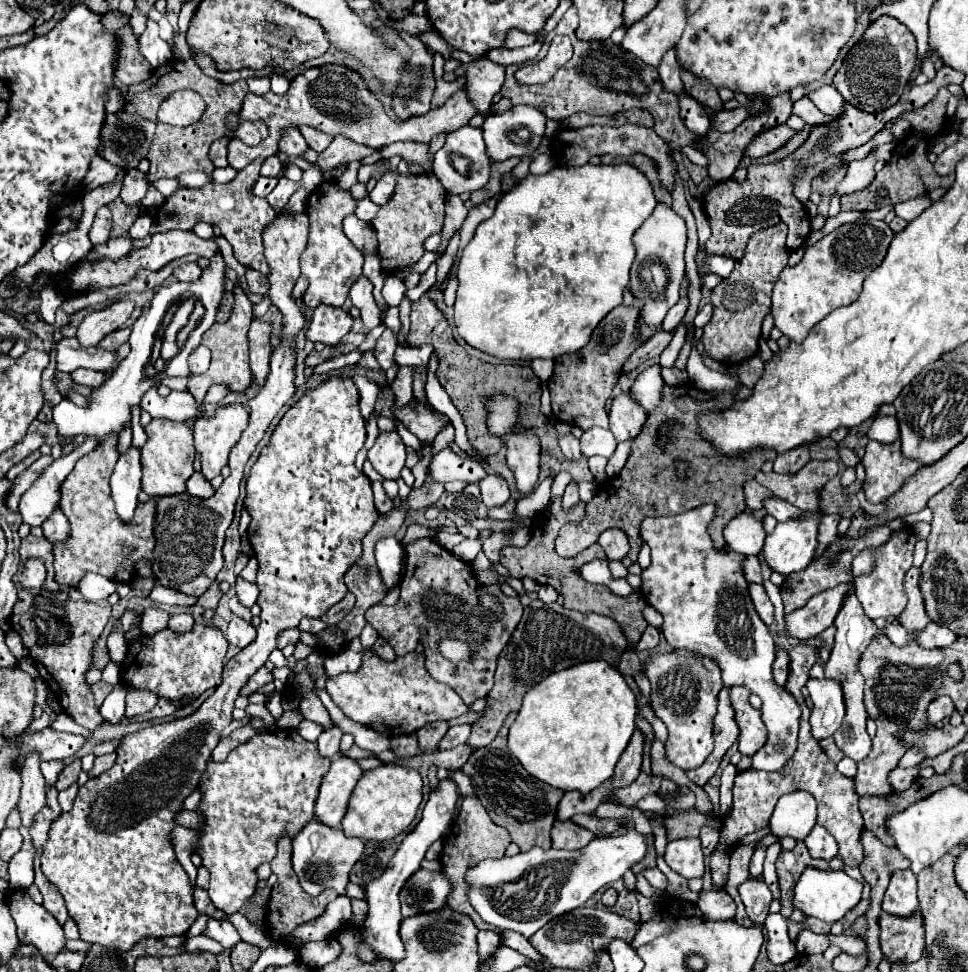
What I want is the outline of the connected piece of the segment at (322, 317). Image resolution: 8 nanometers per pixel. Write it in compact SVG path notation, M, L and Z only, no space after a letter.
M319 306L313 310L311 326L307 330L307 340L323 342L327 346L337 346L341 338L351 330L353 318L343 308Z

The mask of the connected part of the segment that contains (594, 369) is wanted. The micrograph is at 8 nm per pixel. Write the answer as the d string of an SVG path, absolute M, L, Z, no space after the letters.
M635 300L631 306L617 306L613 308L595 328L589 344L575 354L565 354L555 360L555 372L549 380L551 392L551 408L555 420L569 422L589 430L591 426L607 428L609 416L605 412L605 404L611 398L611 390L617 382L617 374L621 364L633 354L641 344L633 340L633 330L639 318L639 302Z

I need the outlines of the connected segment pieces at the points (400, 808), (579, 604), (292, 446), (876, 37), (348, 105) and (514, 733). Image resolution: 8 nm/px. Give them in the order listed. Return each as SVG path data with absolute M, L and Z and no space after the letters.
M383 764L379 768L365 770L355 786L355 792L351 794L347 812L341 820L341 830L345 836L357 836L361 840L391 840L405 832L413 822L421 798L421 776L415 770L397 764Z
M551 498L549 504L547 504L547 508L533 516L531 524L535 524L535 526L531 526L531 540L527 542L527 546L523 546L523 548L505 546L501 550L501 564L509 570L509 574L513 578L531 578L537 584L549 584L549 586L553 586L565 598L565 606L569 610L595 612L595 614L613 618L621 626L621 630L623 630L629 646L635 646L639 642L641 634L643 634L643 630L637 632L637 628L643 628L643 624L639 622L639 620L643 620L641 618L641 610L645 608L645 600L641 598L641 594L631 594L627 598L615 596L609 588L605 588L601 584L589 584L589 582L585 582L583 576L581 576L581 572L579 572L579 568L585 562L591 562L595 558L605 560L603 548L599 544L593 544L587 550L583 550L581 554L577 554L575 558L561 558L555 552L555 538L557 538L561 526L569 518L581 518L583 514L585 514L585 502L577 502L571 510L563 510L561 498Z
M329 376L323 384L319 384L317 388L313 390L307 390L299 402L295 402L287 412L285 416L281 418L281 422L277 424L277 428L273 430L271 434L271 440L269 444L261 450L257 462L253 464L251 468L251 474L247 478L247 496L245 496L245 508L251 516L251 524L247 528L247 536L249 536L249 544L255 552L255 558L259 562L259 572L257 572L257 586L259 586L259 600L257 604L261 606L261 624L257 626L257 638L247 646L243 648L237 656L233 656L229 660L229 664L225 666L223 670L223 680L219 684L219 688L199 706L199 710L187 718L179 718L179 720L173 720L173 722L165 722L165 724L157 724L157 726L149 726L149 728L143 728L135 734L127 734L121 742L121 746L117 748L117 760L113 764L113 768L109 768L107 772L103 772L101 776L97 778L91 778L87 780L87 784L83 788L79 788L79 794L75 798L75 804L69 812L63 812L51 826L49 830L49 840L45 844L45 850L43 850L43 856L41 856L41 870L43 874L47 876L47 880L51 880L51 884L55 884L67 904L67 912L69 916L77 922L79 926L79 934L81 934L81 940L85 942L97 942L101 946L107 946L107 948L117 948L117 950L131 950L133 944L141 938L147 938L147 936L155 936L155 938L165 938L165 936L181 936L185 934L193 922L197 920L197 910L193 906L193 886L189 882L189 876L187 872L183 870L183 866L177 862L175 858L175 852L173 852L173 846L169 842L169 834L171 830L175 828L175 812L181 810L181 804L183 800L197 788L199 784L199 778L203 776L203 770L205 770L205 764L211 760L211 752L213 748L217 746L219 738L221 738L221 730L231 722L231 712L233 712L233 702L235 698L239 696L241 688L247 684L249 676L255 674L269 658L269 654L277 648L277 636L279 632L283 630L289 630L289 628L297 628L301 618L321 618L333 604L337 604L339 600L343 600L343 596L347 594L347 586L345 586L345 572L351 568L351 564L355 564L355 560L359 560L361 556L361 540L363 536L371 530L371 526L375 524L375 520L379 518L379 512L375 510L373 506L373 492L371 492L371 480L355 468L355 456L357 452L363 448L363 442L365 442L365 420L359 412L359 392L357 392L357 386L353 382L353 378L341 378L341 376Z
M879 16L847 54L841 70L835 74L833 86L843 98L847 98L847 104L855 106L853 98L857 98L855 108L863 112L883 112L897 104L899 96L907 86L907 78L915 68L915 60L917 44L915 36L907 30L907 26L891 16Z
M327 64L327 66L311 68L311 70L305 70L303 74L299 74L291 82L291 88L285 96L277 96L273 92L267 92L265 96L255 96L249 92L245 96L245 102L241 108L241 118L249 120L249 122L263 120L268 126L269 135L255 148L249 148L241 140L231 140L229 142L229 166L233 166L235 170L243 170L255 158L273 156L277 152L277 142L281 138L281 132L287 126L297 128L297 126L307 124L307 126L319 128L321 132L327 132L331 136L343 134L357 144L381 148L381 146L387 146L397 140L413 140L413 142L429 144L429 140L435 134L441 134L441 132L447 134L447 132L461 128L475 114L477 114L477 108L465 96L465 84L463 84L441 108L431 110L429 114L419 116L419 118L397 120L381 108L381 102L375 98L375 94L371 94L365 88L365 82L361 80L359 74L355 74L349 68L339 66L339 64Z
M605 660L581 662L561 672L549 674L523 696L517 718L509 728L507 748L537 780L543 780L545 784L563 792L577 790L589 794L613 776L613 768L635 730L635 712L635 694L619 670L611 668Z

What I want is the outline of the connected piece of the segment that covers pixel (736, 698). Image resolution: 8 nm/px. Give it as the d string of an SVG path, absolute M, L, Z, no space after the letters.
M743 686L731 688L731 704L735 708L735 718L741 728L739 752L743 756L753 756L767 742L767 728L761 720L761 712L749 704L751 690Z

